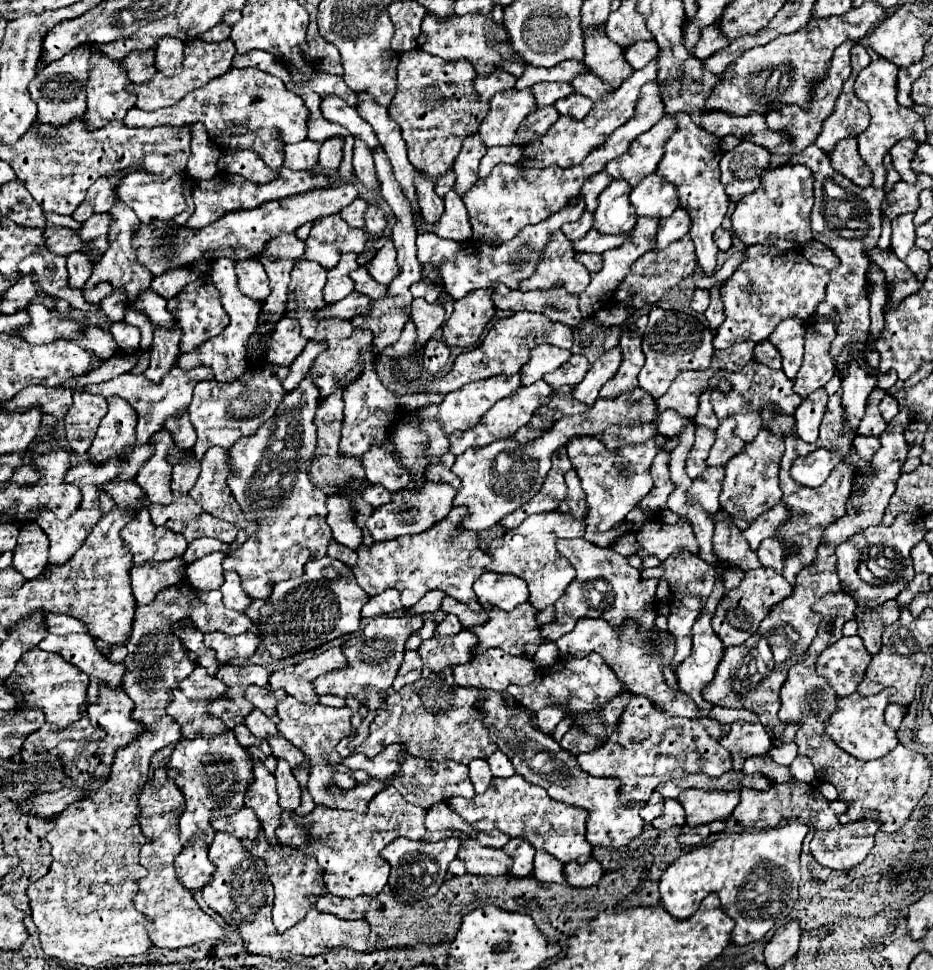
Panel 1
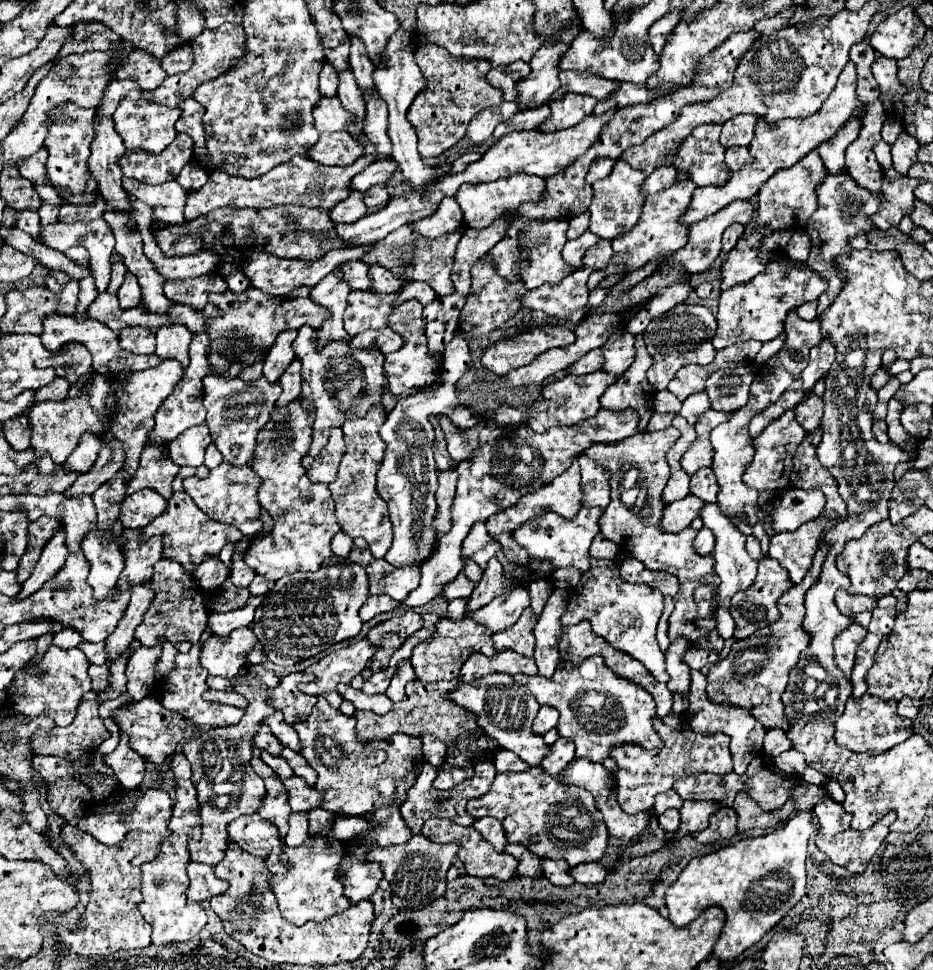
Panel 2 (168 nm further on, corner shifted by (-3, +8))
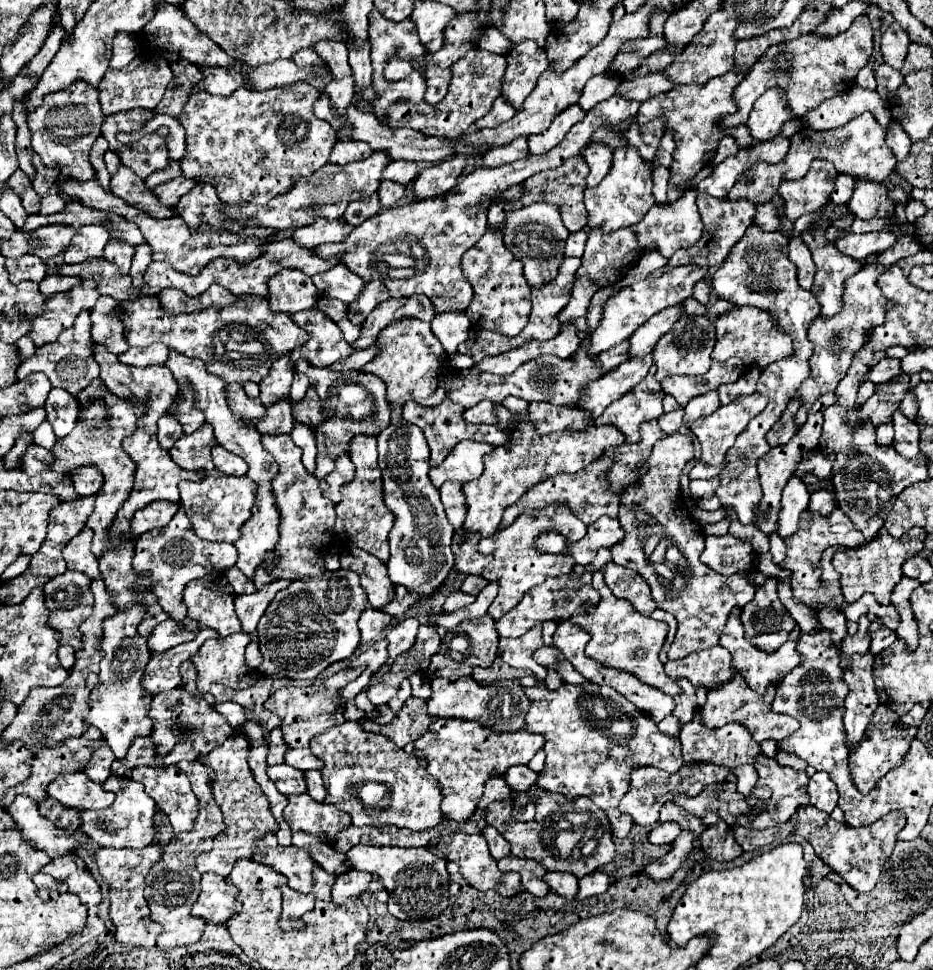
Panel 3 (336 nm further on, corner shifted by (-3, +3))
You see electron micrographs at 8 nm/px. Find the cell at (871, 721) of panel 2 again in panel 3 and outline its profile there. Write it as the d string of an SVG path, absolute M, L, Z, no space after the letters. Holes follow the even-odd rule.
M880 705L872 717L872 725L868 725L868 733L864 733L864 741L860 743L860 749L856 749L856 753L850 751L850 773L854 777L854 783L858 785L858 789L862 793L870 793L878 779L882 779L890 769L902 765L904 755L910 749L910 743L916 737L916 727L908 727L900 723L900 717L896 713L892 713L892 709L888 709L886 705Z

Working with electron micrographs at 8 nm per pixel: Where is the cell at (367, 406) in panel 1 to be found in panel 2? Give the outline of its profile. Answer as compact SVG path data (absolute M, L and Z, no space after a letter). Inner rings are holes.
M374 404L364 418L354 418L342 426L346 452L338 466L336 480L328 486L336 502L336 518L340 528L352 538L358 536L364 538L370 544L374 558L382 558L392 544L392 524L388 518L388 508L376 492L376 472L382 464L382 456L386 450L386 444L378 434L384 420L386 420L384 406Z

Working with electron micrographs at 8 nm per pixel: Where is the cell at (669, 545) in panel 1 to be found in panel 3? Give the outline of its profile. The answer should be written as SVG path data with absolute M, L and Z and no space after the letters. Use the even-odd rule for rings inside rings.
M732 535L706 537L706 549L700 557L710 569L720 575L734 575L738 571L752 571L756 565L756 553L748 541L740 541Z

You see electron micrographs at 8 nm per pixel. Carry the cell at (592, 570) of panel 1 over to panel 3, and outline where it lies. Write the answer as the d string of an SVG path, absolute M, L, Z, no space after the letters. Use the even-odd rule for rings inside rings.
M600 571L594 573L592 583L596 585L598 593L602 593L600 605L596 605L596 609L590 609L586 613L576 613L576 617L570 619L576 625L584 627L592 637L588 647L586 647L586 657L592 657L594 661L598 661L604 667L632 673L642 683L652 685L666 695L672 695L672 697L678 695L682 689L678 687L676 681L672 681L664 673L664 665L658 659L658 653L660 653L664 639L666 639L666 633L668 633L668 625L632 611L632 605L628 605L628 601L618 601L612 595L612 591L608 587L604 587L604 579L602 579Z

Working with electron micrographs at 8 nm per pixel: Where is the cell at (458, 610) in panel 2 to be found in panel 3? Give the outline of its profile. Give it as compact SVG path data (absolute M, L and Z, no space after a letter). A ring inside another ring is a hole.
M454 589L448 597L446 597L446 603L444 603L444 611L456 611L456 609L462 609L462 607L468 607L470 603L474 603L476 597L474 595L468 595L468 593L462 593L458 589Z

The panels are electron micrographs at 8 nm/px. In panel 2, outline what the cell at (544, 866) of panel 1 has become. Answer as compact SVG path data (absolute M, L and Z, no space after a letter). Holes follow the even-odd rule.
M542 858L542 870L544 870L544 876L556 886L570 886L570 884L574 884L574 880L570 876L570 866L568 866L566 860Z

